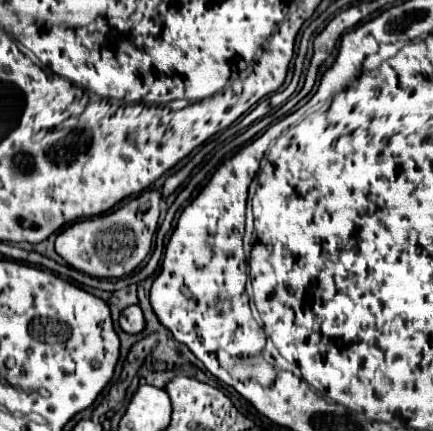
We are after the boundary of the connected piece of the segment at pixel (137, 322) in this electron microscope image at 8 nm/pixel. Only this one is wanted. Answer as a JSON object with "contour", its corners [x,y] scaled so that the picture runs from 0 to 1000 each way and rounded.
{"contour":[[[303,708],[293,717],[284,717],[284,726],[275,731],[275,754],[289,773],[321,773],[335,759],[335,740],[326,726],[321,708]]]}

